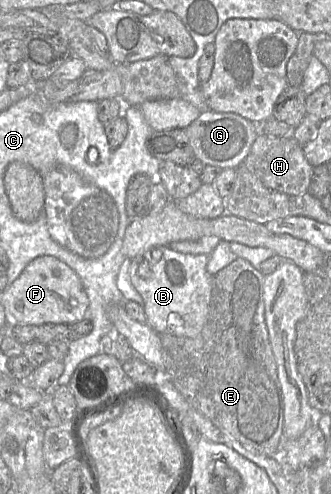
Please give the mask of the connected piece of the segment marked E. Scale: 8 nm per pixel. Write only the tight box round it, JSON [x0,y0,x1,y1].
[160,257,284,456]

